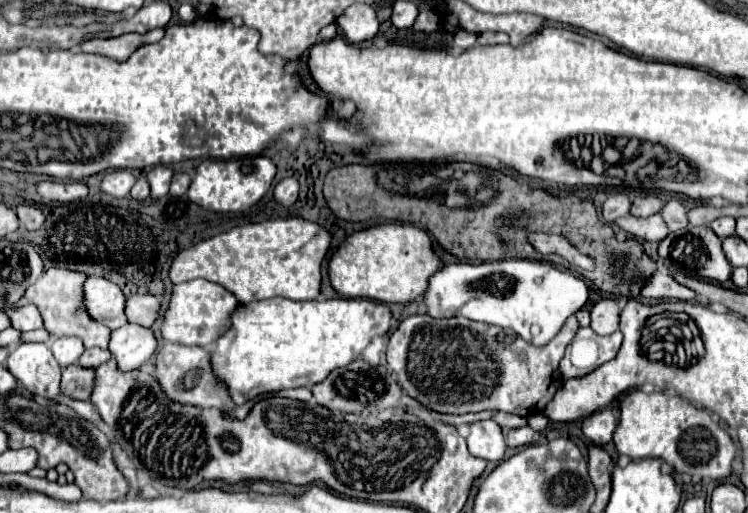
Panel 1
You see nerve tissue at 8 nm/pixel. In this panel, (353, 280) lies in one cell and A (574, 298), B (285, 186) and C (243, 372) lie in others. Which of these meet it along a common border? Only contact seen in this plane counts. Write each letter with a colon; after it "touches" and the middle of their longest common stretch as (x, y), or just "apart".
A: touches (428, 280)
B: apart
C: touches (363, 298)

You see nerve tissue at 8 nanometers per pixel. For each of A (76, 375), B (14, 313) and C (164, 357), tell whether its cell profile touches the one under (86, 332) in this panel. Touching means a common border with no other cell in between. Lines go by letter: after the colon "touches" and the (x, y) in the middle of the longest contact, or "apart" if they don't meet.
A: apart
B: touches (37, 308)
C: apart

